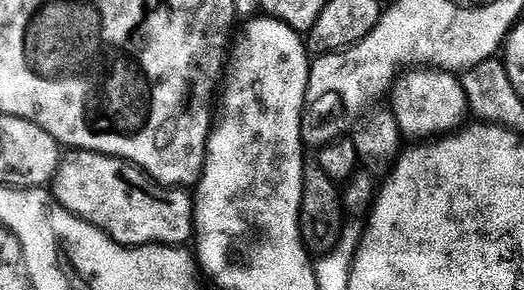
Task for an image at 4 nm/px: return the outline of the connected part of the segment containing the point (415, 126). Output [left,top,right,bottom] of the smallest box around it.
[392,67,468,138]

